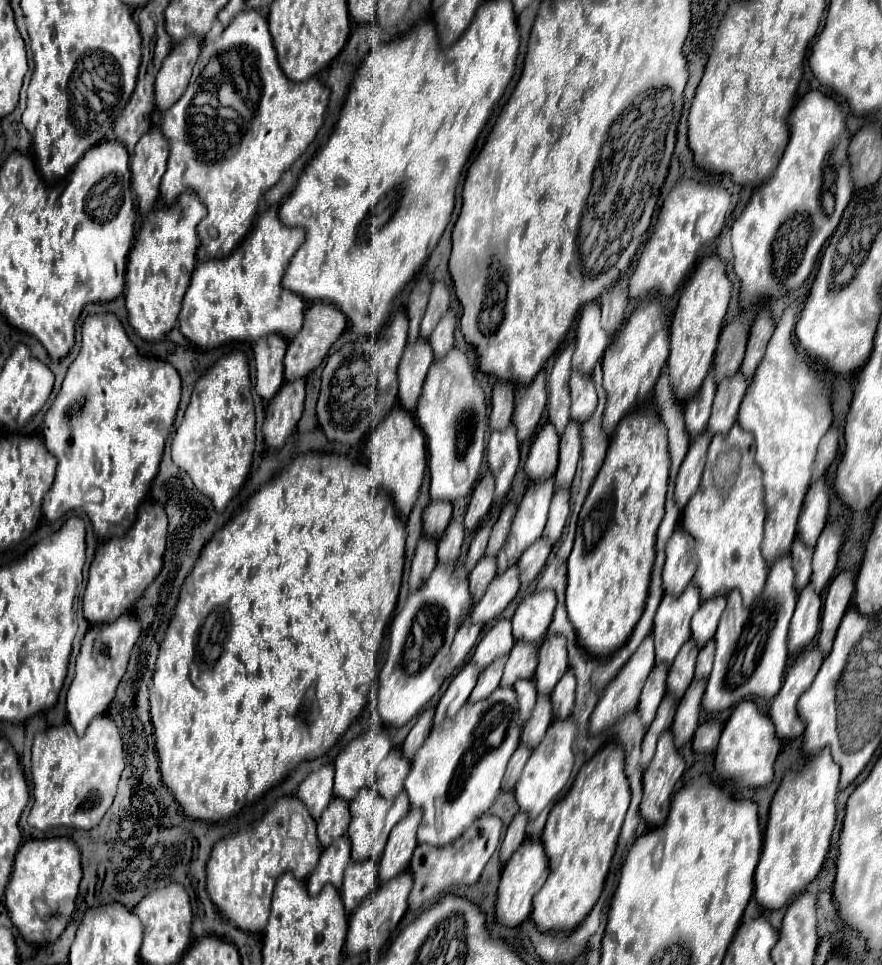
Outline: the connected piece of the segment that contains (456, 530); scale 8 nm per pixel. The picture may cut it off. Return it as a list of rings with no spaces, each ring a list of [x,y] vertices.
[[[452,518],[444,536],[438,540],[438,562],[456,562],[464,540],[464,528],[458,518]]]

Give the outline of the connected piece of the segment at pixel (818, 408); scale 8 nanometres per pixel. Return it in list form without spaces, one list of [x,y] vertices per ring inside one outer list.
[[[790,304],[776,324],[766,354],[746,390],[738,412],[740,428],[752,432],[754,436],[756,462],[762,470],[766,506],[762,556],[768,566],[774,562],[774,558],[790,552],[792,540],[796,536],[796,520],[812,478],[816,446],[832,424],[830,390],[826,382],[822,382],[796,352],[792,340],[796,320],[798,308],[796,304]]]

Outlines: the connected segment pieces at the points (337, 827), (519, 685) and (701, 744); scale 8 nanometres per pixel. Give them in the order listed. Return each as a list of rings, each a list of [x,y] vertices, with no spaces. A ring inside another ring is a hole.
[[[332,798],[328,808],[318,820],[318,840],[326,848],[334,838],[346,834],[350,814],[348,814],[348,802],[342,798]]]
[[[518,680],[514,684],[514,690],[518,694],[518,706],[520,706],[520,722],[524,724],[526,718],[530,718],[530,710],[534,710],[534,698],[536,698],[536,684],[534,680]]]
[[[708,720],[708,722],[700,724],[696,734],[694,734],[694,740],[692,740],[694,752],[708,752],[708,754],[712,754],[716,750],[716,746],[718,746],[720,732],[722,732],[722,724],[716,722],[716,720]]]

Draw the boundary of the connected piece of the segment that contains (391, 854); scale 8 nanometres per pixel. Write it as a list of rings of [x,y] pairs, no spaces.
[[[410,810],[390,832],[388,844],[384,848],[384,856],[378,866],[380,882],[388,882],[396,874],[408,868],[412,852],[416,848],[416,830],[422,820],[420,810]]]

